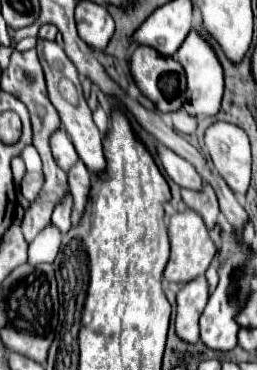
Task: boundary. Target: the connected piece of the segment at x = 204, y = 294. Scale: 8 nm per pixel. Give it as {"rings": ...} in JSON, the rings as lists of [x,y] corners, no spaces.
{"rings":[[[198,277],[184,285],[184,289],[176,297],[178,313],[176,313],[176,333],[188,341],[196,343],[200,339],[198,319],[208,301],[208,281],[206,277]]]}

